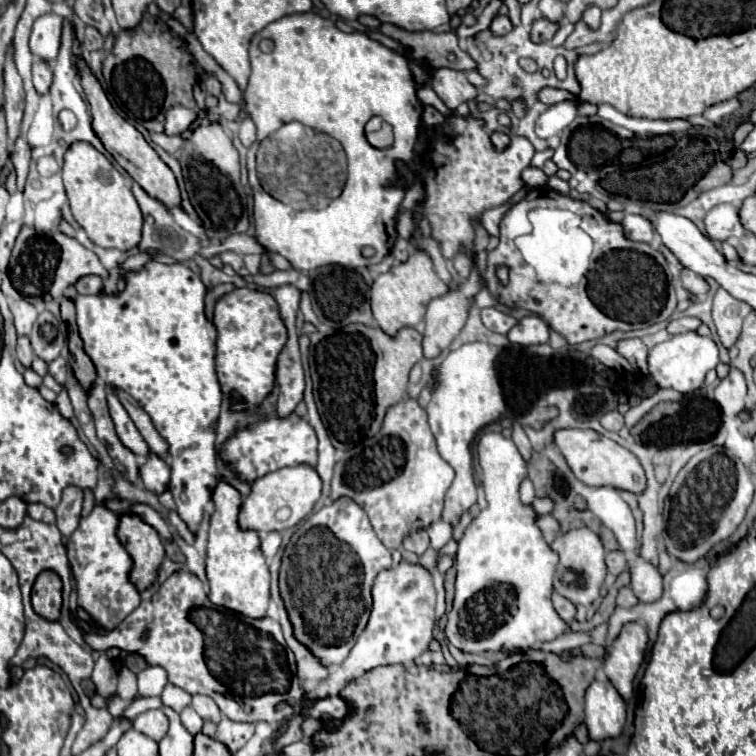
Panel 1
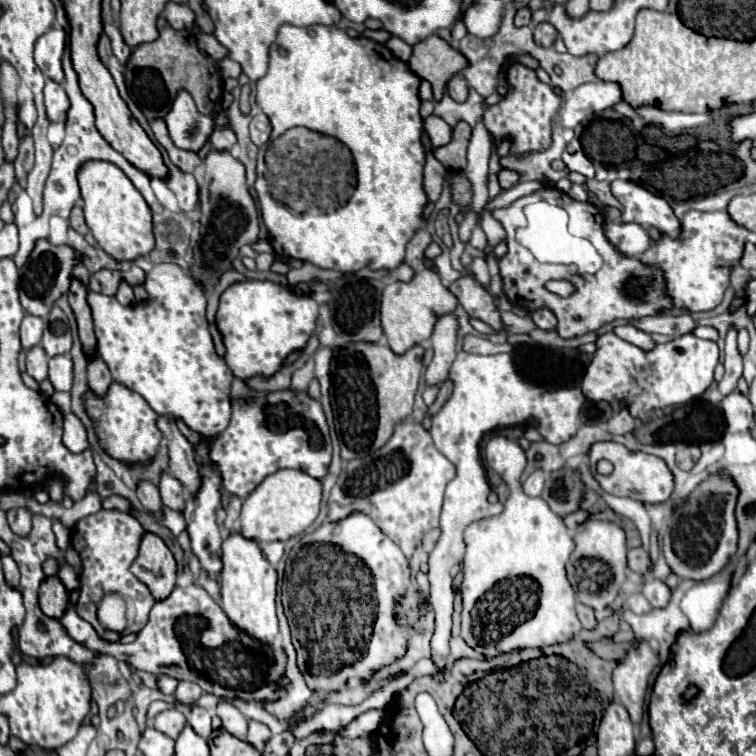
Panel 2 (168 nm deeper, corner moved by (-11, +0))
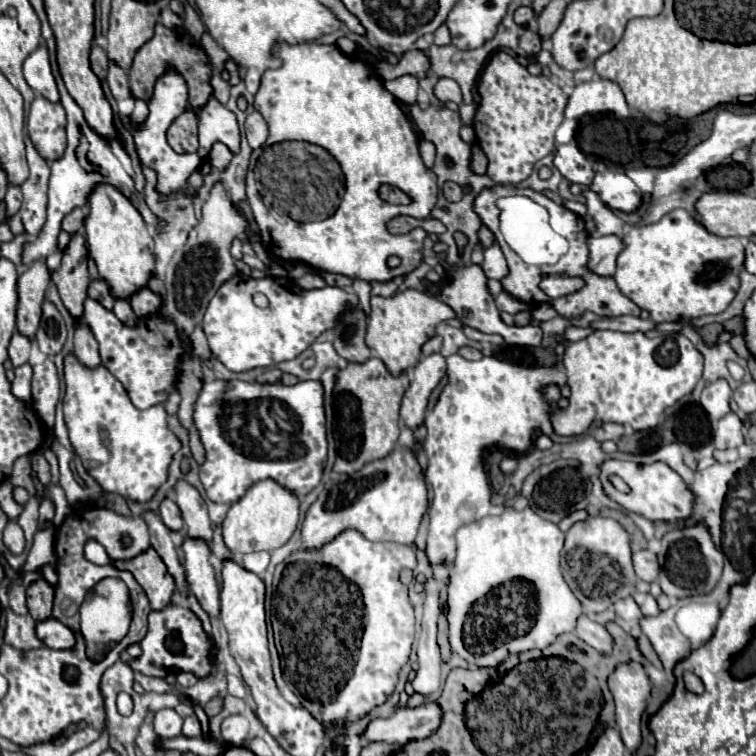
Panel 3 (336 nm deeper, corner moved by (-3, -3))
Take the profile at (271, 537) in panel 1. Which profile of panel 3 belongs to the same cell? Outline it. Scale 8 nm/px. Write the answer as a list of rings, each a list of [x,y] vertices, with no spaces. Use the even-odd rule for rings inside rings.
[[[250,552],[250,554],[244,554],[242,556],[242,566],[258,576],[262,576],[266,572],[270,564],[270,554],[268,552]]]

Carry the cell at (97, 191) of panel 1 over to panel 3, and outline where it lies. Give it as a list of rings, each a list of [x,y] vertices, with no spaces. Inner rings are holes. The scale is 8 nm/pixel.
[[[100,184],[88,194],[88,216],[84,218],[88,252],[94,258],[100,278],[104,278],[114,298],[128,298],[132,292],[146,286],[154,272],[154,240],[146,228],[140,212],[116,190],[116,186]]]

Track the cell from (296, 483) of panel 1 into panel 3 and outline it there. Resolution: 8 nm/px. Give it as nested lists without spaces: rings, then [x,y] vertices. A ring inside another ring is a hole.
[[[260,480],[250,486],[248,494],[234,502],[228,510],[228,516],[222,522],[224,542],[236,554],[256,552],[256,550],[276,550],[284,546],[300,520],[300,500],[288,488],[280,486],[276,480]]]

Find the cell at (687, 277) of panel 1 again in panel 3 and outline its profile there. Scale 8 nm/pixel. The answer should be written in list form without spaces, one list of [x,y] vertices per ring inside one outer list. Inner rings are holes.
[[[676,208],[668,212],[658,224],[634,226],[632,232],[624,236],[624,244],[626,248],[618,256],[618,270],[614,274],[614,280],[618,288],[642,310],[648,310],[650,318],[658,324],[700,318],[706,314],[720,314],[736,296],[738,284],[740,284],[738,270],[744,262],[744,246],[740,238],[722,238],[708,232],[684,208]]]

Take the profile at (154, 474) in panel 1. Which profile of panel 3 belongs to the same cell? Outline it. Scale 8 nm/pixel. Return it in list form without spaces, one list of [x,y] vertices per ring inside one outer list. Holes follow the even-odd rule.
[[[164,498],[160,504],[160,516],[162,522],[170,528],[170,530],[182,530],[184,528],[184,520],[180,516],[180,508],[176,502],[172,502],[170,498]]]

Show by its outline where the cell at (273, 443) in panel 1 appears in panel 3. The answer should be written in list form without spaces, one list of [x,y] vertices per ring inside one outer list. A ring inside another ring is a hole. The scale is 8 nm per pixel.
[[[242,380],[204,382],[200,396],[194,404],[194,422],[200,432],[200,440],[206,448],[206,460],[200,466],[200,480],[204,484],[206,496],[212,502],[234,504],[254,482],[264,478],[280,482],[298,498],[304,498],[314,486],[318,486],[328,450],[322,394],[322,384],[314,380],[298,382],[294,386],[284,386],[280,382],[248,384]]]

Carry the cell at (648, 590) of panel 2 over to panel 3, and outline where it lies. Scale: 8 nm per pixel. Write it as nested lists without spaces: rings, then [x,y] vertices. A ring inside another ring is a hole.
[[[634,592],[634,600],[636,600],[636,604],[640,606],[640,610],[642,610],[644,616],[656,616],[656,614],[660,612],[660,608],[658,608],[658,604],[656,604],[656,600],[654,600],[652,594]]]

